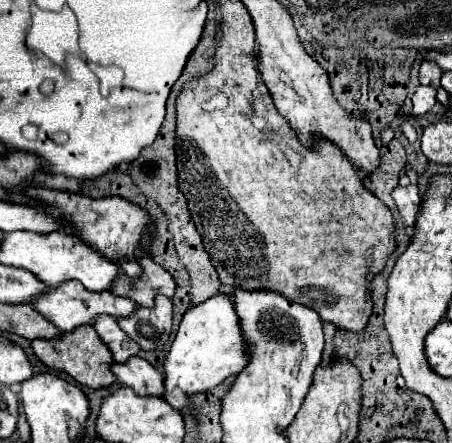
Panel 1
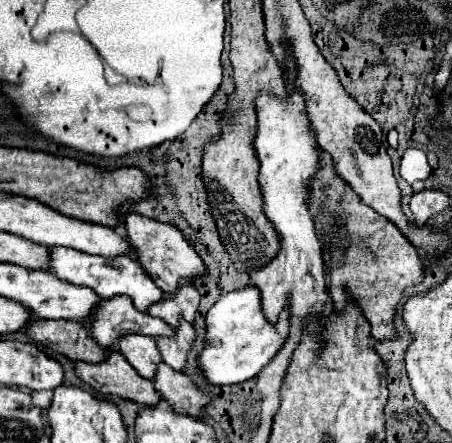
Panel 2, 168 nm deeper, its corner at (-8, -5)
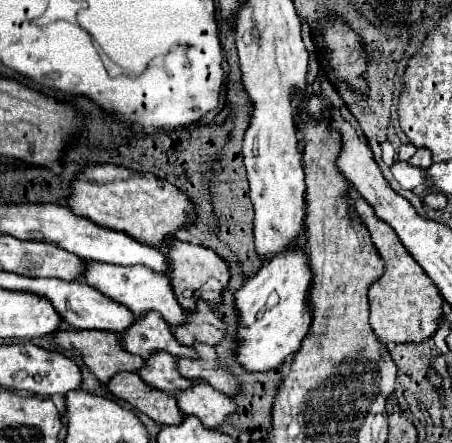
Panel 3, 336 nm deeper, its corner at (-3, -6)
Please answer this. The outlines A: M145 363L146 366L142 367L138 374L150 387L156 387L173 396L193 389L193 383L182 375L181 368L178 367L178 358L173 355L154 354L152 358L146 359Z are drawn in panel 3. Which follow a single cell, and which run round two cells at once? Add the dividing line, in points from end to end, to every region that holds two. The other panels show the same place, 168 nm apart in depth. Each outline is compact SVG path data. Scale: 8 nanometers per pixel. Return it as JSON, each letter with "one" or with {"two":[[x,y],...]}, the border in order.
{"A":"one"}

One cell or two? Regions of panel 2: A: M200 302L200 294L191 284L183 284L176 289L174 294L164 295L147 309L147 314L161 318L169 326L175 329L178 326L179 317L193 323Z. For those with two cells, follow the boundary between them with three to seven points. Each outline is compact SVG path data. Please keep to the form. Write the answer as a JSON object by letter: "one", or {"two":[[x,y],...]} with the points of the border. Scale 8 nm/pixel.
{"A":"one"}

